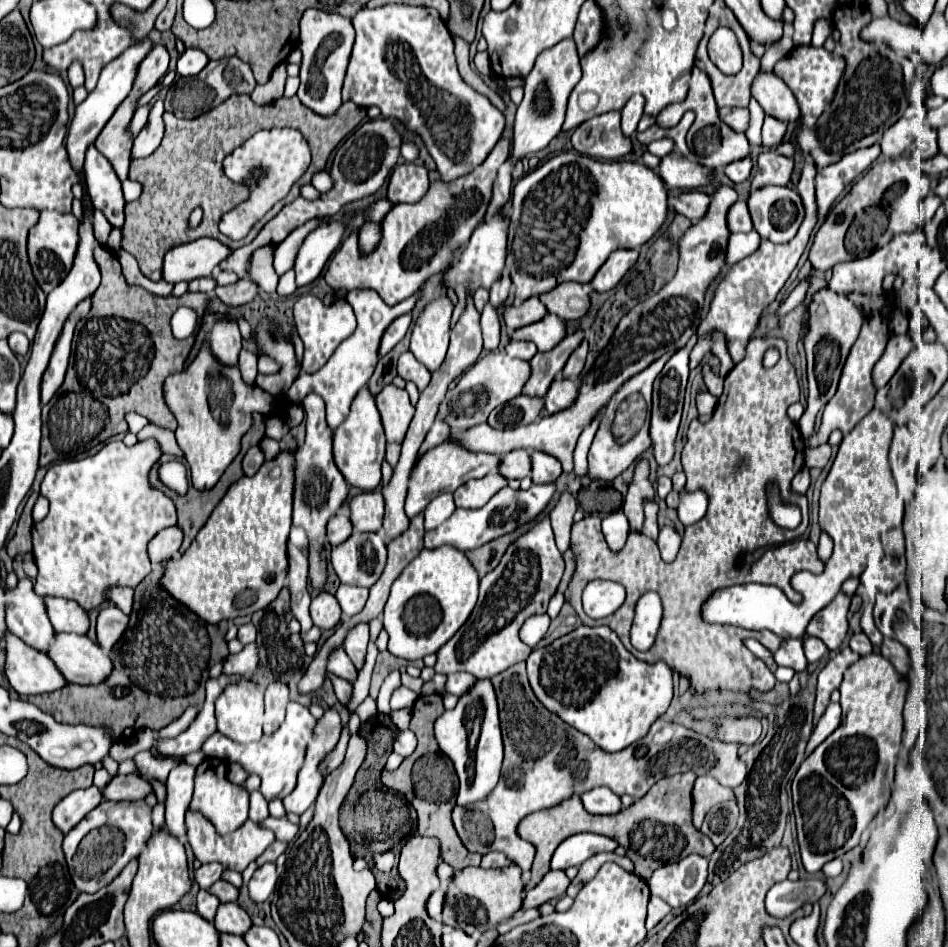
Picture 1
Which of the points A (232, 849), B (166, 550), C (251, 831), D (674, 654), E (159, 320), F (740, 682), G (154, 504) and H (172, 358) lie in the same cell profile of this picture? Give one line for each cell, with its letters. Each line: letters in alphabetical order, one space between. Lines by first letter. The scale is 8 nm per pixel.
A C
B
D F
E H
G

